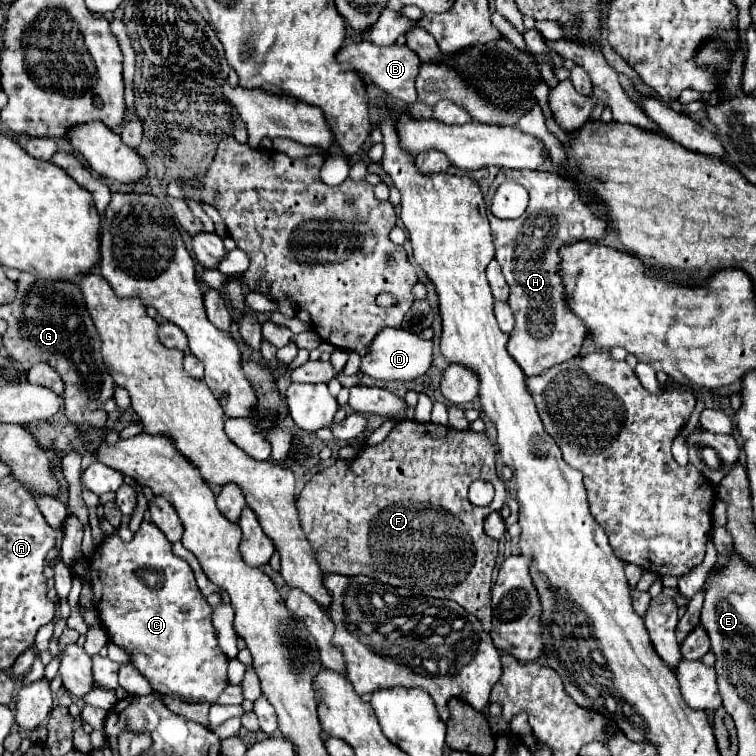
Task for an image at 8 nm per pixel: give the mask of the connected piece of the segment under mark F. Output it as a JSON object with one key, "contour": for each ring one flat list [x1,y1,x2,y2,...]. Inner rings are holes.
{"contour":[[402,420,382,444,362,448,352,466,338,460,330,468,318,472,298,498,298,512,324,574,348,576,350,568,350,574,368,574,390,586,414,588,424,596,454,600,468,614,474,614,488,632,492,616,490,580,498,556,498,542,486,536,482,522,490,512,500,510,504,500,506,486,496,474,496,446,486,432,460,432,450,426],[478,478,488,480,496,490,488,506,474,506,468,500,468,486],[336,538,346,540,344,554,330,552]]}

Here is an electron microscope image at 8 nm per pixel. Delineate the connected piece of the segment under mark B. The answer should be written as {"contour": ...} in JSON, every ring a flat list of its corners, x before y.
{"contour":[[364,40,364,42,348,44,346,48,342,48,338,52,338,60,352,64,352,68,356,72,368,74,372,78,372,82,382,92,386,92,388,96,398,98,398,100,408,102,408,104,412,104,412,102,418,100,414,82,416,82,416,76,418,76,418,70,420,70,420,58,408,46,398,46,398,44,392,44,392,46,374,46,372,42]]}

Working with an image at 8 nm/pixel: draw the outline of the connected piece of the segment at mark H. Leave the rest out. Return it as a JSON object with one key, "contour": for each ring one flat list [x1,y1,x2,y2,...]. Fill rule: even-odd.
{"contour":[[502,168,490,184,484,202,492,226,496,260,502,266,506,282,510,282,508,304,516,318,516,328,508,340,508,352,526,376,536,376,564,360,578,356,588,336,588,328,584,328,584,322,568,308,568,304,564,304,564,282,560,280,558,252,564,244,572,244,578,240,602,240,606,236,608,222,594,214,594,210,586,204,576,184,568,176,560,176,554,172],[508,178,526,186,530,194,530,204,524,216,516,220,498,220,490,212,490,200,498,184]]}

